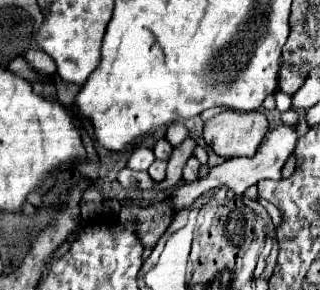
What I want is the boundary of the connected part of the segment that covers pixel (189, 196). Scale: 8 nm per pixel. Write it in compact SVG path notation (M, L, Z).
M281 125L281 127L273 129L269 133L269 137L265 137L265 141L261 143L261 147L259 147L259 151L257 151L255 157L227 159L221 165L213 167L207 177L177 187L169 199L177 205L177 209L183 209L183 207L193 205L193 201L197 197L201 197L203 193L209 193L211 189L217 189L217 187L229 187L229 189L237 191L237 195L243 195L247 187L257 185L261 179L281 179L281 169L283 169L285 161L295 153L295 143L297 143L297 129L289 127L289 125Z

